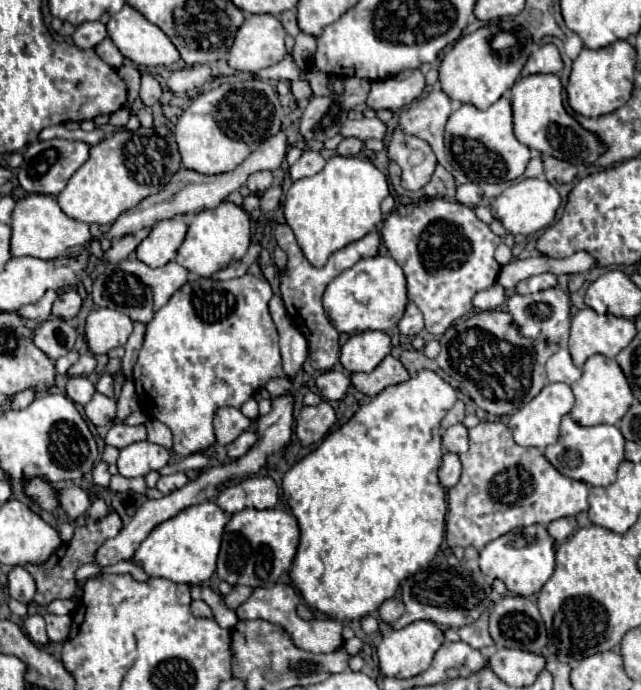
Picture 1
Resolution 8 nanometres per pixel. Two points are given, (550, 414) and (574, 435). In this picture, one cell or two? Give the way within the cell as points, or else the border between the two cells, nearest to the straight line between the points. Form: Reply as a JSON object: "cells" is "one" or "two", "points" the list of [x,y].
{"cells":"two","points":[[543,451],[548,446],[554,445],[558,441],[559,427],[562,418],[565,415],[569,415]]}

